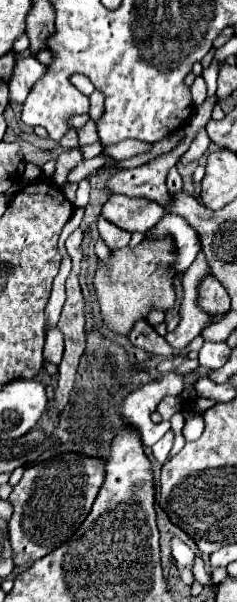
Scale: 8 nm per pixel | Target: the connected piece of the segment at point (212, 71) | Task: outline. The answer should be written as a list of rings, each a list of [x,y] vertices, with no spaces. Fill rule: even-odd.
[[[213,58],[210,66],[202,71],[202,77],[207,85],[207,99],[216,94],[217,79],[220,71],[221,63]]]

